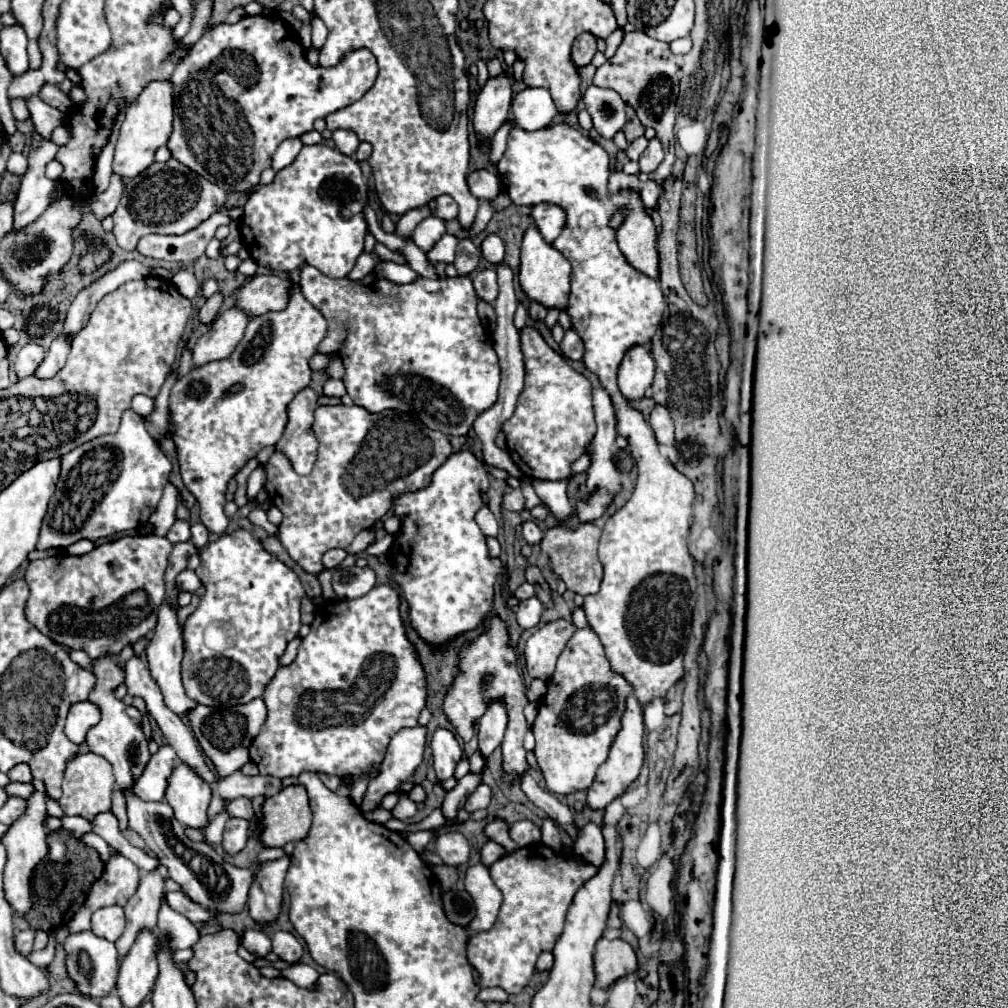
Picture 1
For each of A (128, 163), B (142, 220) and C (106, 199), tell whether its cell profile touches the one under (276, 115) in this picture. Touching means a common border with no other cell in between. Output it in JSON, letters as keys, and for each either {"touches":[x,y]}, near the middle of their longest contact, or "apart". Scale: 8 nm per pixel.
{"A":{"touches":[173,111]},"B":{"touches":[201,175]},"C":"apart"}

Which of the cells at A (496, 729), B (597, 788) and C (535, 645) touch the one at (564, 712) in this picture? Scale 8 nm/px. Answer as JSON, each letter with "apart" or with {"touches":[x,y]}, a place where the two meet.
{"A":"apart","B":{"touches":[611,743]},"C":{"touches":[559,655]}}

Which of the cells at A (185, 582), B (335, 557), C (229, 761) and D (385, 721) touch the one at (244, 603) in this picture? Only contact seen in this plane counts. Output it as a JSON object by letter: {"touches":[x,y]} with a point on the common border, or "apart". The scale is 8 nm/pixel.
{"A":{"touches":[198,577]},"B":"apart","C":{"touches":[230,706]},"D":{"touches":[270,681]}}

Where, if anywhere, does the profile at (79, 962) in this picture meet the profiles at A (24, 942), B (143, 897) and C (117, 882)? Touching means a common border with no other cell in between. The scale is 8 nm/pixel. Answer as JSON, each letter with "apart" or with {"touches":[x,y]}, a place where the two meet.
{"A":"apart","B":{"touches":[117,951]},"C":{"touches":[80,930]}}

